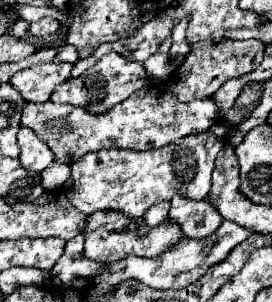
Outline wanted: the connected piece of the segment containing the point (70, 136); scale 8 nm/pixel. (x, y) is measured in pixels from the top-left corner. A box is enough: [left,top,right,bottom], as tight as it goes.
[22,84,218,162]

